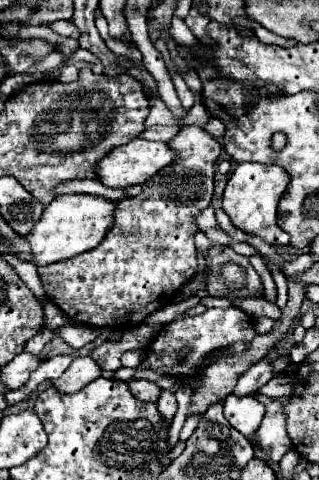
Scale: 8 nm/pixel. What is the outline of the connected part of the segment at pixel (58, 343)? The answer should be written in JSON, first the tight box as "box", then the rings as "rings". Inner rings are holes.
{"box":[39,333,73,361],"rings":[[[55,333],[53,339],[45,345],[45,349],[41,351],[39,359],[41,359],[41,361],[47,361],[47,359],[51,359],[51,357],[55,357],[55,355],[73,355],[73,349],[71,349],[57,333]]]}

